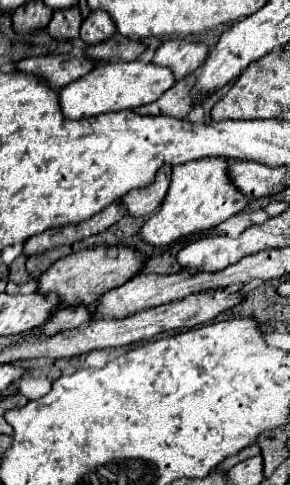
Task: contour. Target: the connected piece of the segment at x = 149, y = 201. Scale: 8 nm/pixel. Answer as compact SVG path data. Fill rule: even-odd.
M164 165L158 171L158 175L150 187L134 189L132 193L126 193L120 199L120 205L124 207L128 217L134 217L134 219L148 217L160 207L160 201L164 199L168 185L170 185L170 165Z

